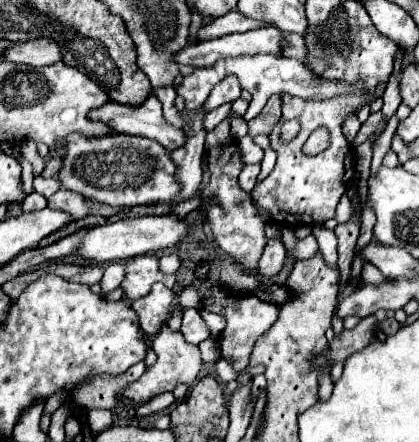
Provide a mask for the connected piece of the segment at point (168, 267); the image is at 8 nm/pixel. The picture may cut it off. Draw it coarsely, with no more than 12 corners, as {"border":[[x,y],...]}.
{"border":[[176,255],[160,257],[160,269],[174,273],[180,267]]}

